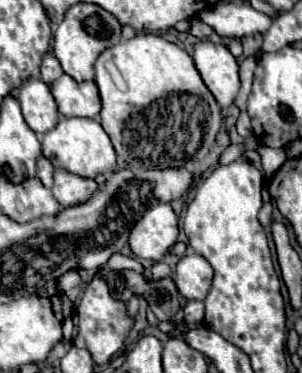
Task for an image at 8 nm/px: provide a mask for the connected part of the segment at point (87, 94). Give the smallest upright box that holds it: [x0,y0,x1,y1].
[52,75,100,119]

